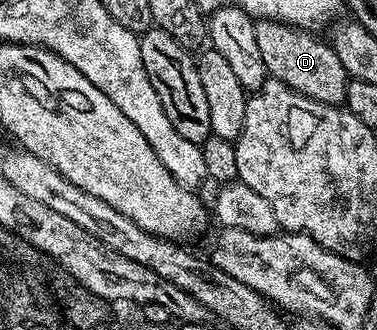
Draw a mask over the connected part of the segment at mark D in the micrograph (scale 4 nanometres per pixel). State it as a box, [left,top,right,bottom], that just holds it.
[254,20,350,105]

